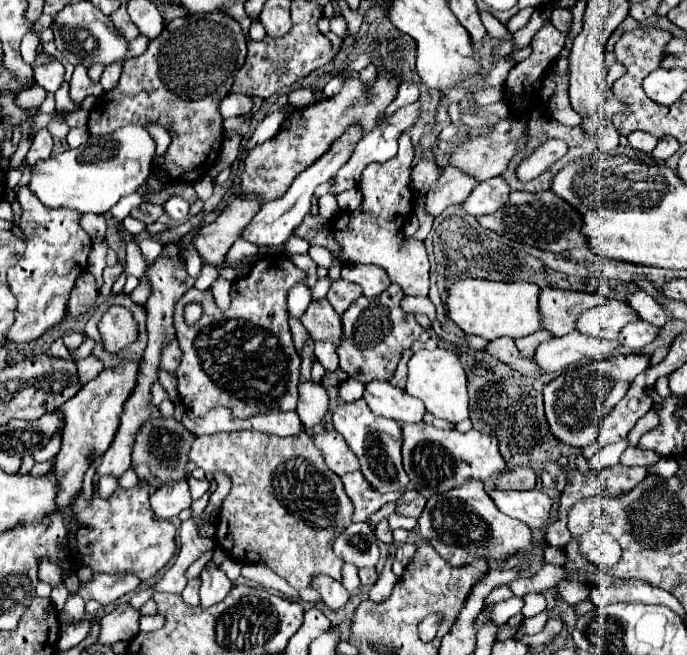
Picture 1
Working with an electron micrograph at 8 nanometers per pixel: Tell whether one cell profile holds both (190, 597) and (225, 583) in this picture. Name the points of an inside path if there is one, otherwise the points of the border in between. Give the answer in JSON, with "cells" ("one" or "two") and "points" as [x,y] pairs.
{"cells":"two","points":[[199,578],[201,579],[201,587],[199,590],[200,605]]}

